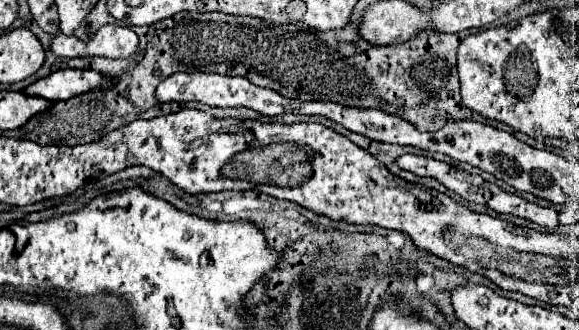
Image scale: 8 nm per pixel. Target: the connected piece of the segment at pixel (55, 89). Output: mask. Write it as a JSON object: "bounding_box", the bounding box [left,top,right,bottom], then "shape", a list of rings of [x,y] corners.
{"bounding_box":[23,69,111,101],"shape":[[[59,69],[49,77],[31,83],[23,89],[23,93],[29,97],[43,97],[47,101],[63,101],[95,87],[111,87],[111,79],[101,77],[91,69]]]}

